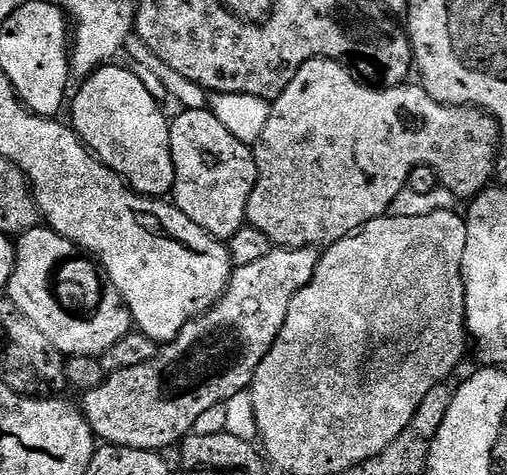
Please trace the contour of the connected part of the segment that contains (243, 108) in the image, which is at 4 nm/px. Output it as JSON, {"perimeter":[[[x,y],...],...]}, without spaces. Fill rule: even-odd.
{"perimeter":[[[137,36],[127,37],[124,50],[127,55],[130,53],[138,61],[129,63],[128,69],[138,77],[140,84],[144,84],[144,88],[148,88],[148,92],[152,92],[154,98],[165,99],[167,90],[179,102],[179,107],[187,110],[204,110],[208,106],[216,116],[216,120],[220,120],[220,124],[224,124],[224,128],[228,128],[228,132],[232,132],[232,136],[236,136],[236,140],[247,144],[257,142],[260,132],[264,132],[264,124],[268,124],[271,108],[271,103],[267,99],[247,94],[215,94],[209,99],[211,102],[206,102],[208,94],[200,84],[188,80],[188,76],[180,76],[180,72],[176,72],[176,68],[168,68],[168,64],[161,62]]]}

